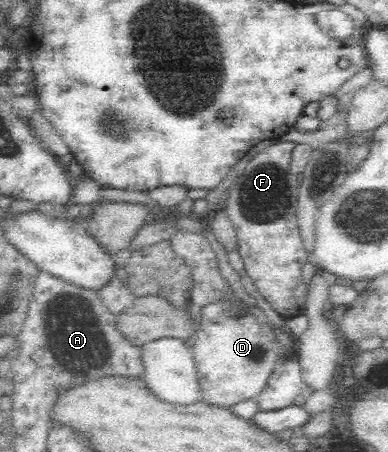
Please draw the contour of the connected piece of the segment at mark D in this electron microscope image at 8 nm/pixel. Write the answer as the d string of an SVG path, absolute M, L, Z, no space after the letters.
M215 301L200 310L200 327L190 354L201 398L225 408L256 398L273 374L276 363L283 358L277 344L255 317L229 301Z

